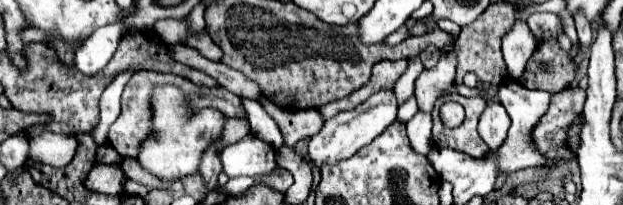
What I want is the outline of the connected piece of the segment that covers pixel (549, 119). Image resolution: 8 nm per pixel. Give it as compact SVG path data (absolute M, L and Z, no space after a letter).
M569 87L561 93L551 95L549 111L541 117L533 129L533 141L537 151L545 159L575 159L575 153L569 147L567 131L577 121L583 111L585 91L579 87Z

